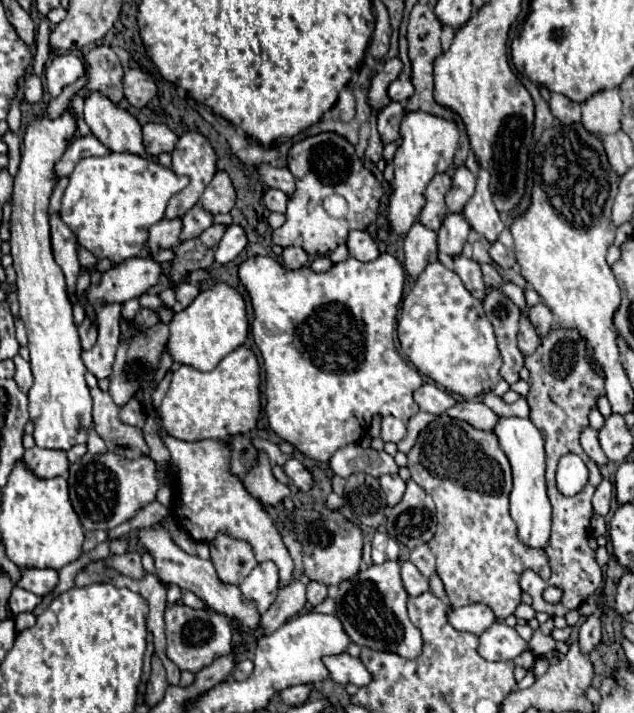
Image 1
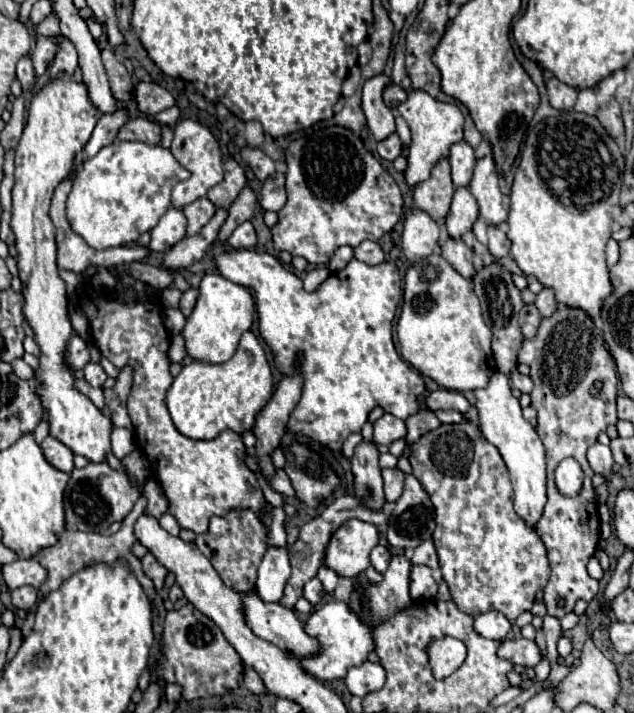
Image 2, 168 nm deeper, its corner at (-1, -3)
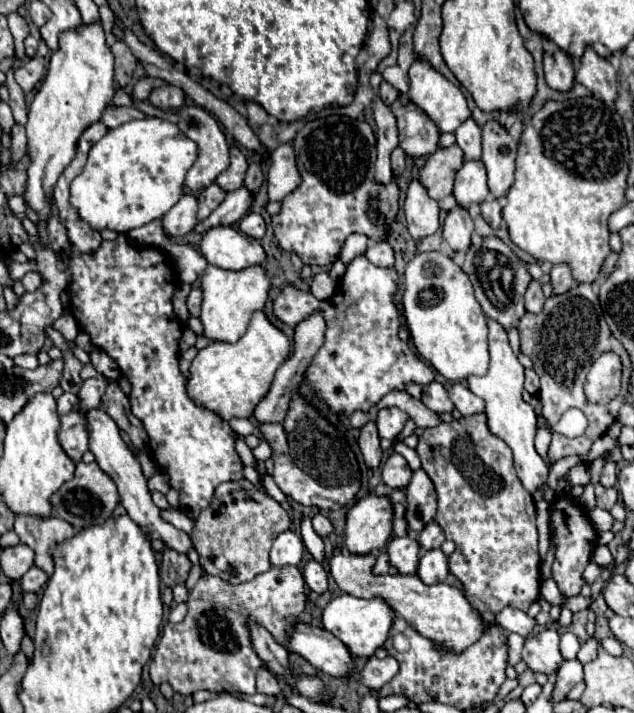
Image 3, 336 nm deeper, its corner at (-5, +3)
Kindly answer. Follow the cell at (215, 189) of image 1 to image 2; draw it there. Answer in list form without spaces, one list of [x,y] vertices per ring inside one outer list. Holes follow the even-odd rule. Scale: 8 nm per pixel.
[[[230,158],[224,162],[224,180],[220,184],[216,184],[212,190],[208,190],[206,198],[216,208],[230,208],[244,186],[246,186],[244,170],[238,166],[236,160]]]

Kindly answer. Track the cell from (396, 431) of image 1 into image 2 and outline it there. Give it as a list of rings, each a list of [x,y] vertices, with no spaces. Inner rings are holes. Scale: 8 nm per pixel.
[[[384,414],[376,424],[374,424],[374,444],[392,444],[394,440],[400,440],[406,436],[406,426],[404,420]]]

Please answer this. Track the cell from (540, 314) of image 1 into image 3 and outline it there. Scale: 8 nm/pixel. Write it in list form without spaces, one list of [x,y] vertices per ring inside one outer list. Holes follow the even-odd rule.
[[[556,264],[550,272],[550,282],[552,282],[554,294],[564,294],[568,288],[572,288],[576,284],[568,264]]]

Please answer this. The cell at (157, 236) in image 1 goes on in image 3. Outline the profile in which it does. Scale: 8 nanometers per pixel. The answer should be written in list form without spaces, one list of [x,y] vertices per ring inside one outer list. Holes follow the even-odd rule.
[[[184,194],[162,218],[164,222],[164,232],[172,238],[182,238],[184,234],[188,234],[190,230],[194,230],[194,226],[198,224],[196,218],[198,212],[198,200],[192,194]]]

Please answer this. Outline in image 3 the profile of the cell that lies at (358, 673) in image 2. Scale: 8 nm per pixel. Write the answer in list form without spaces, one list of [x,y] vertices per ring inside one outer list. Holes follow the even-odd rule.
[[[372,656],[362,670],[362,680],[370,690],[380,690],[386,682],[390,682],[398,674],[398,670],[400,670],[400,666],[398,666],[396,658]]]

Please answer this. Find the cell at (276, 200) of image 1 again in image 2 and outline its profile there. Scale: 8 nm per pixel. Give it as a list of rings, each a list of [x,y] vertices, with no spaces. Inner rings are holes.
[[[278,172],[276,178],[264,182],[260,190],[260,206],[264,210],[280,212],[286,204],[286,190],[284,190],[284,172]]]

